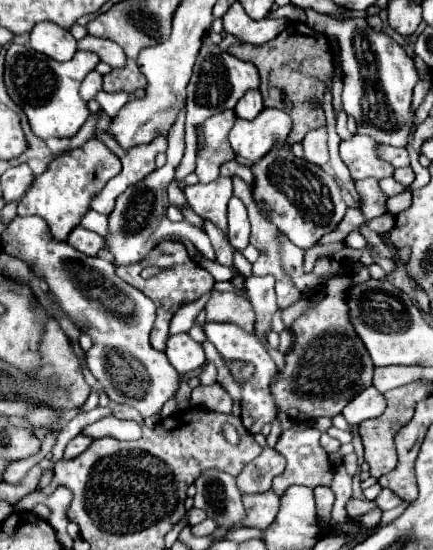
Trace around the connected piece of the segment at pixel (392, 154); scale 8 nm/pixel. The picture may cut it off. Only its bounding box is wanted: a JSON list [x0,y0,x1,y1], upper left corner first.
[376,145,410,167]

